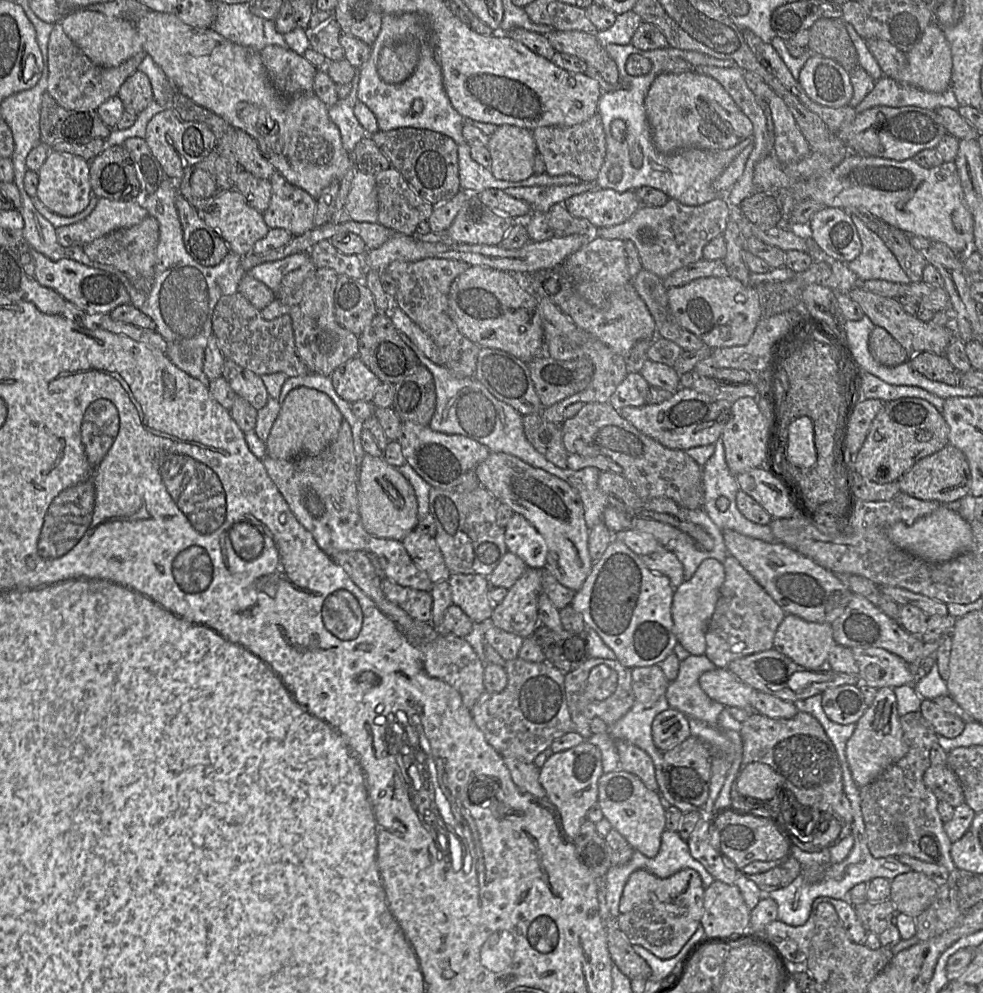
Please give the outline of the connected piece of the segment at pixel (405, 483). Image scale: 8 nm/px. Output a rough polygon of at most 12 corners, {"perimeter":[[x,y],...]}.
{"perimeter":[[364,455],[358,505],[365,530],[402,541],[419,522],[409,481]]}

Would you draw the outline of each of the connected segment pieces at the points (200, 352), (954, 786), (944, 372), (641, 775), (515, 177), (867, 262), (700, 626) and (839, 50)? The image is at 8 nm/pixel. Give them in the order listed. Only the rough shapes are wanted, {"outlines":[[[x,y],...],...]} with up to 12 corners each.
{"outlines":[[[167,342],[165,354],[179,369],[208,384],[205,348]],[[931,764],[923,782],[939,801],[965,802],[947,764]],[[923,351],[911,367],[930,380],[959,385],[960,372],[944,354]],[[616,741],[619,770],[659,791],[651,757],[639,747]],[[500,125],[486,147],[496,179],[534,175],[530,129]],[[856,214],[862,249],[844,263],[859,280],[911,283],[882,238]],[[701,562],[674,588],[678,644],[704,655],[725,579],[723,563]],[[842,18],[808,29],[808,48],[850,71],[859,66]]]}

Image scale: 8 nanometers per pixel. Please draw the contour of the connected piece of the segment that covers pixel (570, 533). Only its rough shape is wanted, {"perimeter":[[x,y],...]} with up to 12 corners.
{"perimeter":[[504,452],[480,485],[524,516],[543,568],[578,591],[593,567],[583,502],[566,481]]}

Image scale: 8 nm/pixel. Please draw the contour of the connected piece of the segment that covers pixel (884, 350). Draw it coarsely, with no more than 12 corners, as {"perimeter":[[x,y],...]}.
{"perimeter":[[874,326],[868,346],[882,365],[908,360],[905,349],[883,327]]}

